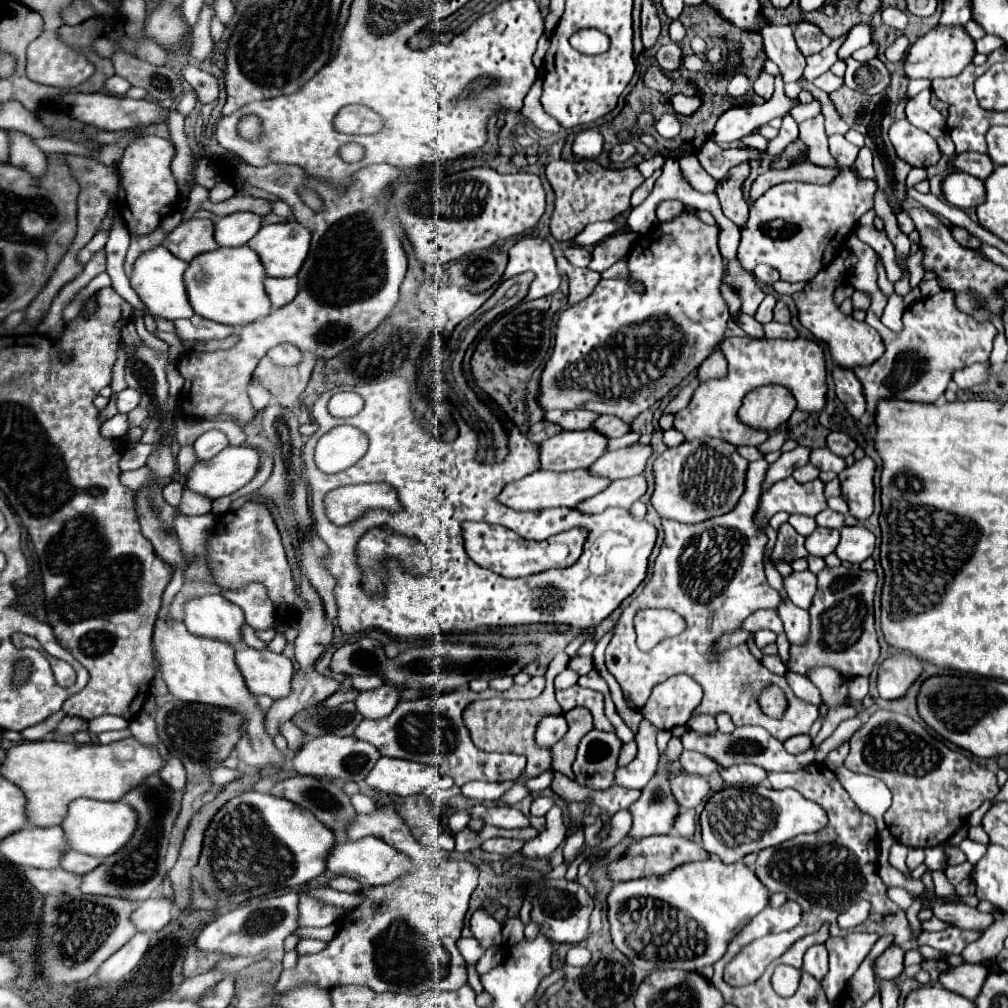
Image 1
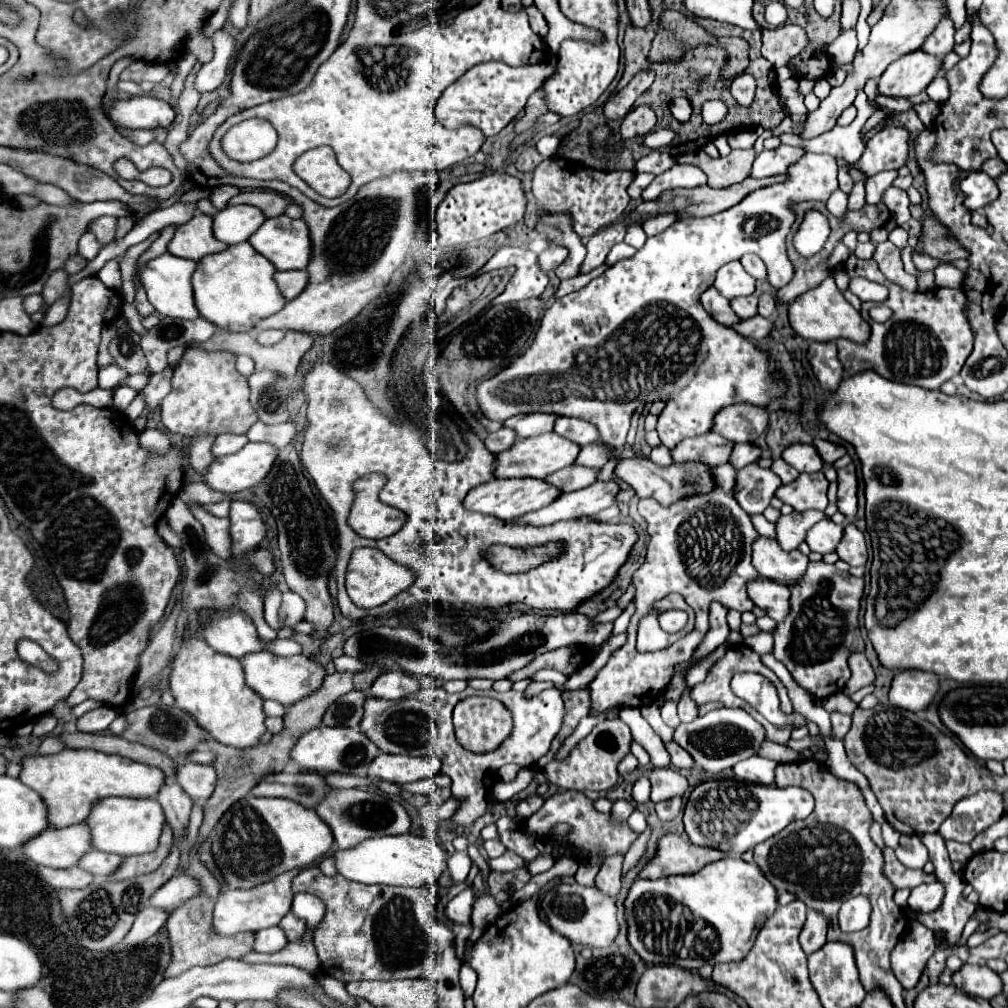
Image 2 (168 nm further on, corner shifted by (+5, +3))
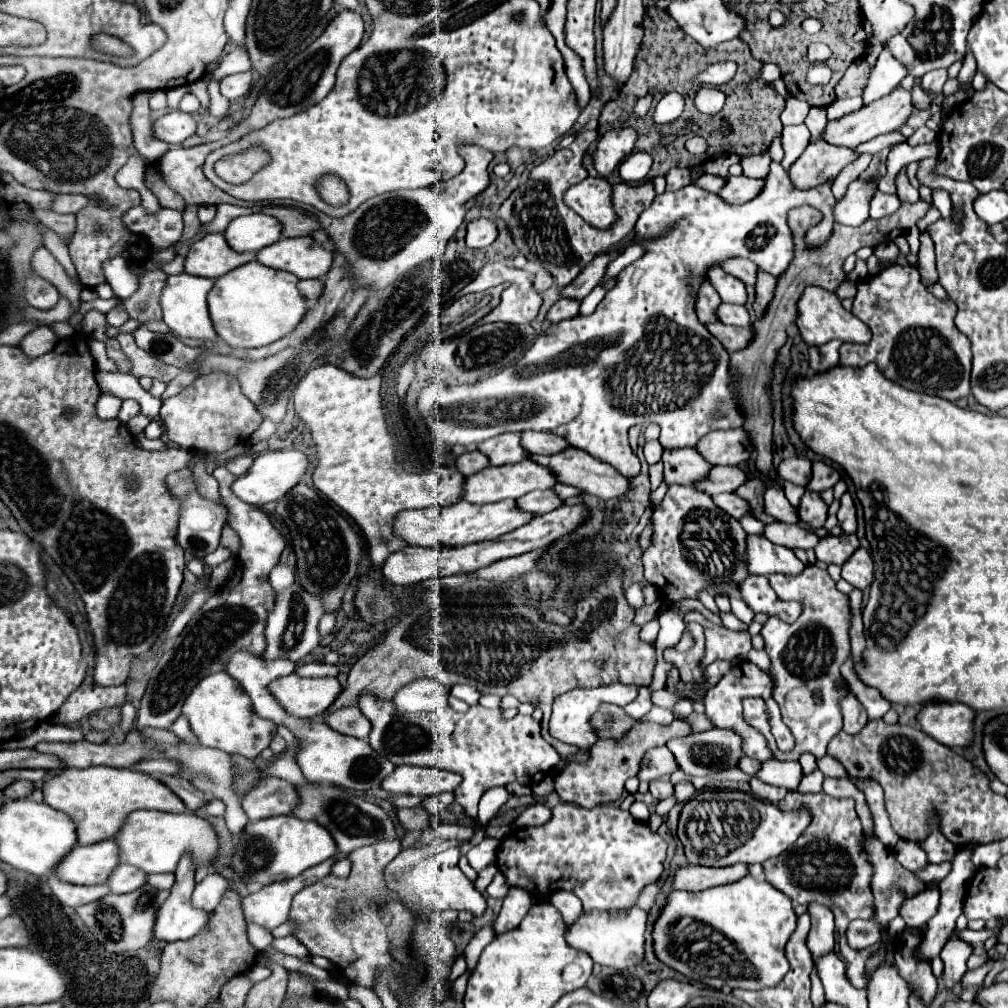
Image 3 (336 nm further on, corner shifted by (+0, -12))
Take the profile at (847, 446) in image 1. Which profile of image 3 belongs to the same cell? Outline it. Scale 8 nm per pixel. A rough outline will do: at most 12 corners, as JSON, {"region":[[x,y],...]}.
{"region":[[823,460],[813,462],[807,488],[823,492],[841,478],[839,470]]}

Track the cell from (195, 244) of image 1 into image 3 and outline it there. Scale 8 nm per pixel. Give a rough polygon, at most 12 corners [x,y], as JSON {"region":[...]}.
{"region":[[223,234],[189,246],[185,272],[219,278],[251,260],[233,252]]}

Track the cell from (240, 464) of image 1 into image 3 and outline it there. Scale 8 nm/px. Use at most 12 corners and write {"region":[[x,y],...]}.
{"region":[[299,450],[263,452],[231,490],[263,506],[285,496],[309,460]]}

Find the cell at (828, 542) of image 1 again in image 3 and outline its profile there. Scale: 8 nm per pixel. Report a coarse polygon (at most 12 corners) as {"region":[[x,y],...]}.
{"region":[[855,534],[825,536],[815,554],[825,564],[845,564],[859,548]]}

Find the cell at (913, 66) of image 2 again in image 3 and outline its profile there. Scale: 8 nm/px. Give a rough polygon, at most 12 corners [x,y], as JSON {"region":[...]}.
{"region":[[911,92],[891,94],[827,124],[825,140],[855,148],[901,128]]}

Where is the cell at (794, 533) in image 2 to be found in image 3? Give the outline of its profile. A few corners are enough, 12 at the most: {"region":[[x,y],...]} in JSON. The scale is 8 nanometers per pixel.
{"region":[[785,522],[765,526],[765,538],[779,546],[811,550],[813,530]]}

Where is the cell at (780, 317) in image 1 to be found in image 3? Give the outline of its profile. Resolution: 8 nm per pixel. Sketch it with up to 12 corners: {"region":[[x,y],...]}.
{"region":[[759,270],[755,318],[763,318],[777,280]]}

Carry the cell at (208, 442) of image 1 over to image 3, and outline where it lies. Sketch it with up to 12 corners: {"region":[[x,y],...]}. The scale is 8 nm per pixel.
{"region":[[247,456],[227,460],[227,468],[233,476],[241,476],[253,464]]}

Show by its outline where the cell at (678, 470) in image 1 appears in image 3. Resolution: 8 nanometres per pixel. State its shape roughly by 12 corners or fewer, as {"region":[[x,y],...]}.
{"region":[[583,450],[535,456],[585,494],[613,500],[631,480]]}

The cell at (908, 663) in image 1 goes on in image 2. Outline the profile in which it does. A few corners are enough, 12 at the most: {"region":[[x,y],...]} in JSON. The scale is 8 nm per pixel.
{"region":[[900,671],[890,703],[926,711],[940,689],[940,677]]}

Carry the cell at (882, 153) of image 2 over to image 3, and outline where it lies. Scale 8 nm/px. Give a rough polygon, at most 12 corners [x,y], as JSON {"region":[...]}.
{"region":[[857,178],[835,204],[835,222],[859,226],[869,218],[877,178]]}

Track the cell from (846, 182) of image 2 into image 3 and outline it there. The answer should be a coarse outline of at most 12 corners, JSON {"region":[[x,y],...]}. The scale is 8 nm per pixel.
{"region":[[893,131],[857,146],[856,153],[880,153],[907,138]]}

